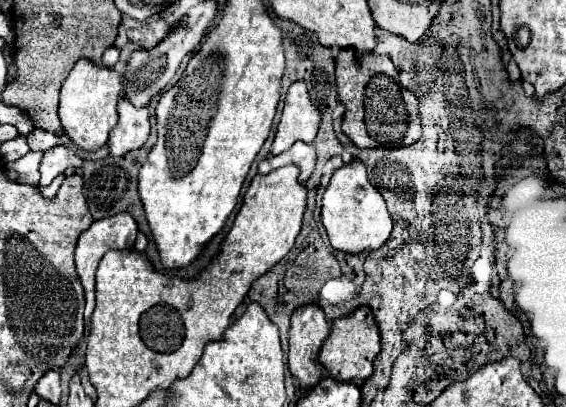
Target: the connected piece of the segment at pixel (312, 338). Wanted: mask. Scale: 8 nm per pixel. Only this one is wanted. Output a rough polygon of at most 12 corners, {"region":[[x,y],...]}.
{"region":[[317,305],[299,307],[289,329],[289,371],[301,389],[325,367],[329,323]]}

